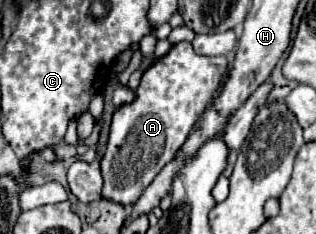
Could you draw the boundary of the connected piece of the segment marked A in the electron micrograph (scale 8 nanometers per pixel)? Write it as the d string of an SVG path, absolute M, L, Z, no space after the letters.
M180 42L172 46L172 50L156 60L142 76L140 86L136 90L136 100L130 104L122 104L114 116L112 116L112 126L110 126L110 138L106 144L106 152L102 156L102 198L110 202L118 202L122 206L134 206L146 186L156 178L156 174L174 158L174 154L180 150L180 146L186 142L190 130L194 128L198 116L204 112L206 104L218 90L218 76L226 72L228 58L226 56L198 56L192 50L190 42Z

